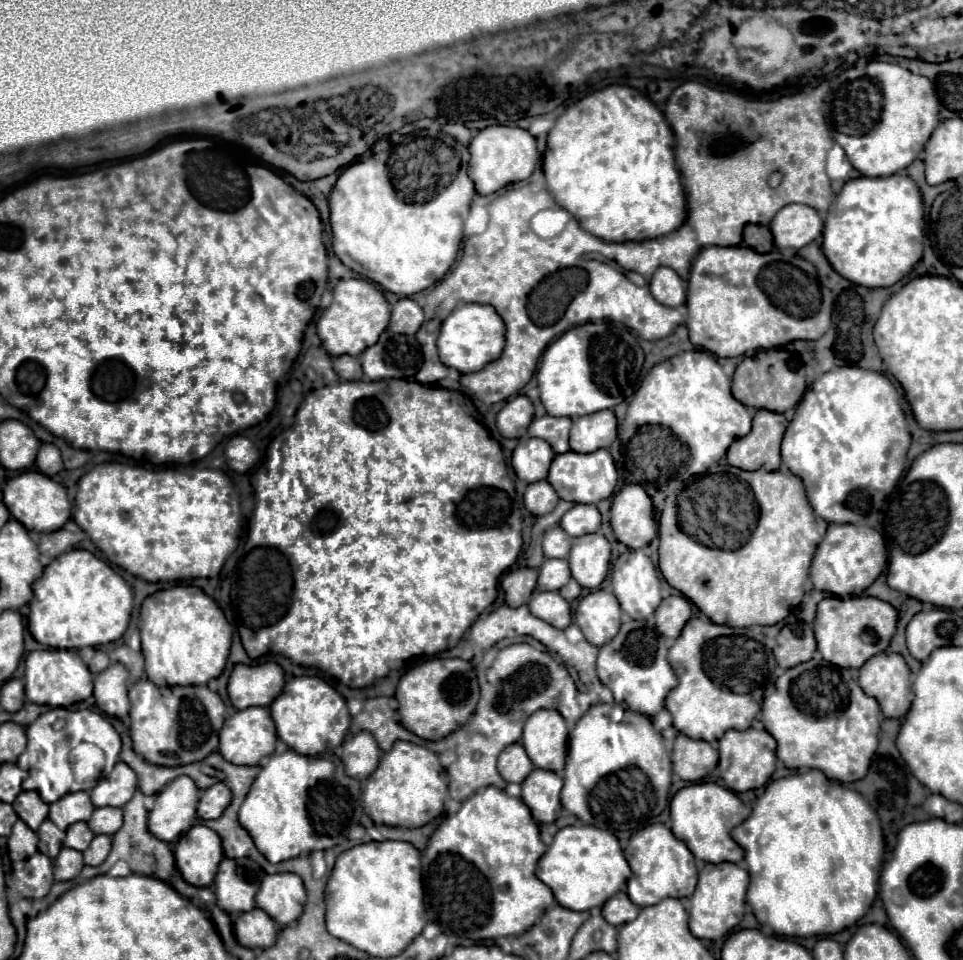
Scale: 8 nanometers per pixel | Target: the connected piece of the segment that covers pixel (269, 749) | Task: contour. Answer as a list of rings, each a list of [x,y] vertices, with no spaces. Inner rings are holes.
[[[248,707],[242,711],[236,711],[230,719],[226,719],[224,729],[220,731],[220,753],[226,761],[232,761],[234,765],[260,765],[264,757],[274,753],[276,747],[276,727],[270,717],[268,707]]]

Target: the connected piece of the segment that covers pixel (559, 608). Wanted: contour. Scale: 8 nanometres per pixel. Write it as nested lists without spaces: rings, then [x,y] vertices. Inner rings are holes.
[[[540,591],[528,603],[532,615],[544,619],[556,629],[566,629],[572,623],[570,605],[558,591]]]

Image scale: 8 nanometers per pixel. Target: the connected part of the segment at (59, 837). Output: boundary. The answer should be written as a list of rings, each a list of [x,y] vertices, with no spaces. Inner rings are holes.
[[[46,819],[40,829],[36,831],[38,837],[40,837],[40,843],[38,843],[38,851],[48,855],[50,859],[54,859],[58,855],[58,851],[62,849],[62,841],[64,841],[64,831],[58,829],[50,819]]]

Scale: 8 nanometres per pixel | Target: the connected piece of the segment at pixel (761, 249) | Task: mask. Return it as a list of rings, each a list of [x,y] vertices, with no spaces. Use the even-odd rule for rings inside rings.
[[[746,225],[744,227],[744,243],[758,253],[768,253],[774,247],[774,239],[770,227],[766,225]]]

